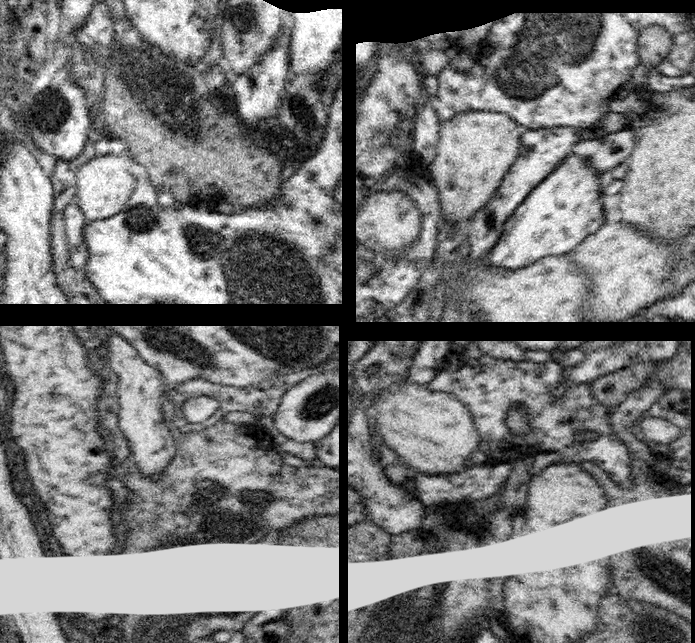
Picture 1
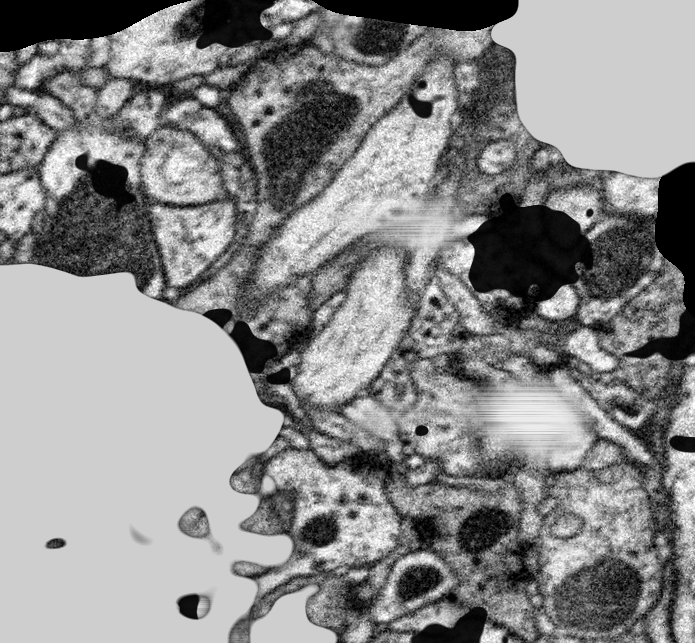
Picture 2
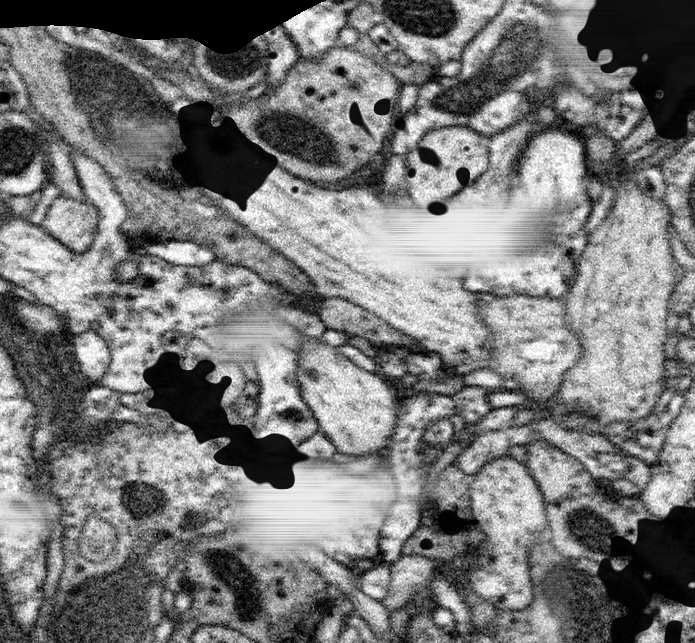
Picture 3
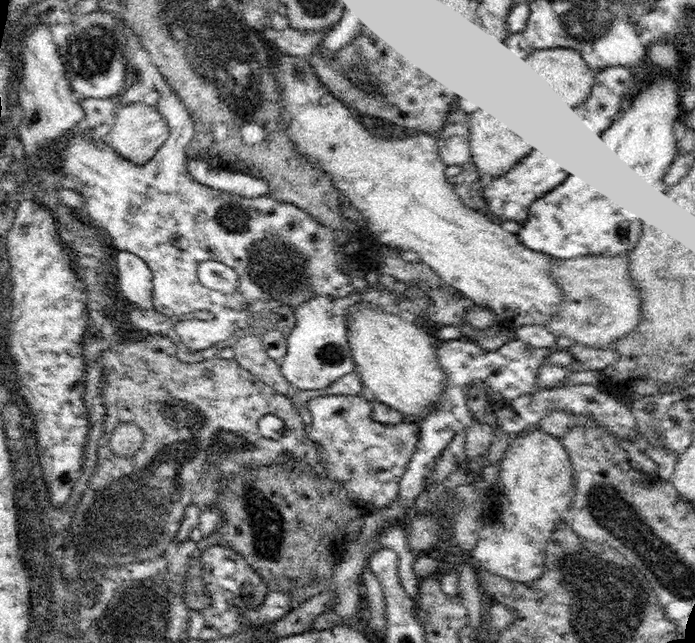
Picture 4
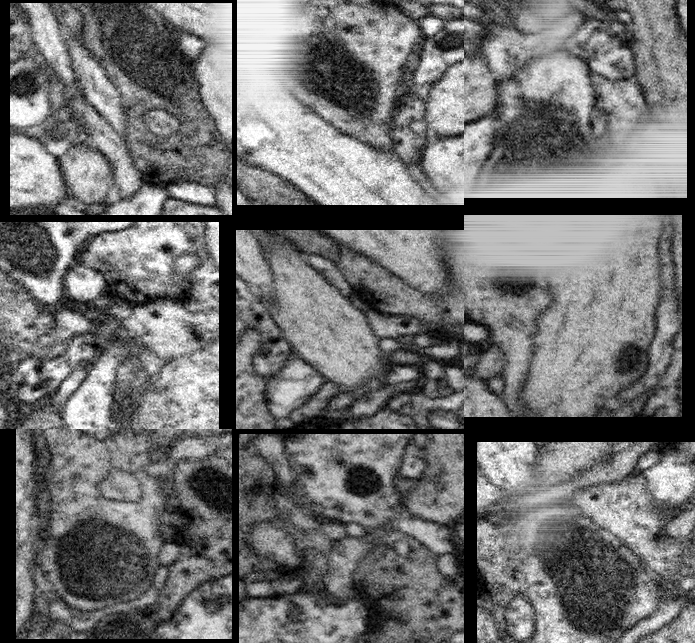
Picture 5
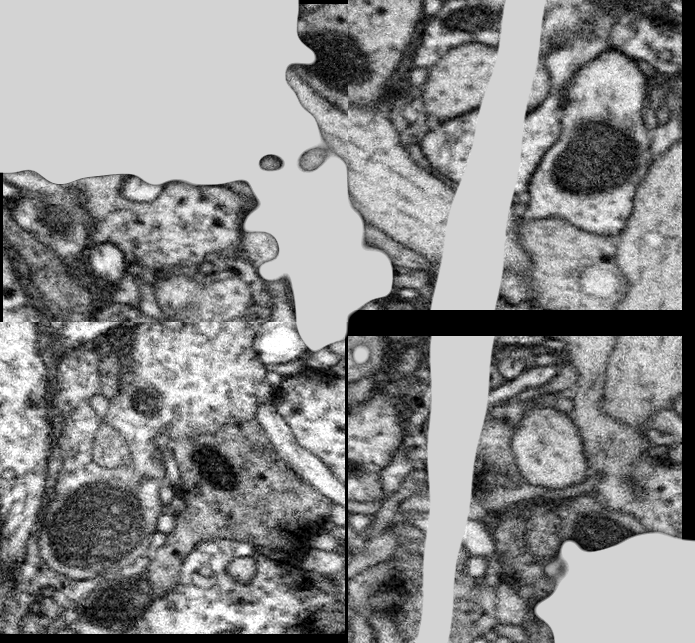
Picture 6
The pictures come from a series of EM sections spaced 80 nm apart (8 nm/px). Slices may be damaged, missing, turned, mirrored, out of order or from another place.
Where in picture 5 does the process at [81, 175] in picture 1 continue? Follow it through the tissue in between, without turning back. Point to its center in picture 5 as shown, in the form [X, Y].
[87, 171]

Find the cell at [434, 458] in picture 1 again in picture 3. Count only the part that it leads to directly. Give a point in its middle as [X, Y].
[356, 410]

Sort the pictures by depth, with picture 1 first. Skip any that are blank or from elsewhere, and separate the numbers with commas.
1, 4, 3, 6, 5, 2

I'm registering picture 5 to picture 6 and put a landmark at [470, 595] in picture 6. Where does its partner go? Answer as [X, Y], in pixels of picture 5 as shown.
[437, 599]

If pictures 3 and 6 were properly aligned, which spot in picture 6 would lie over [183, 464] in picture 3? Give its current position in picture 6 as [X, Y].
[184, 368]

